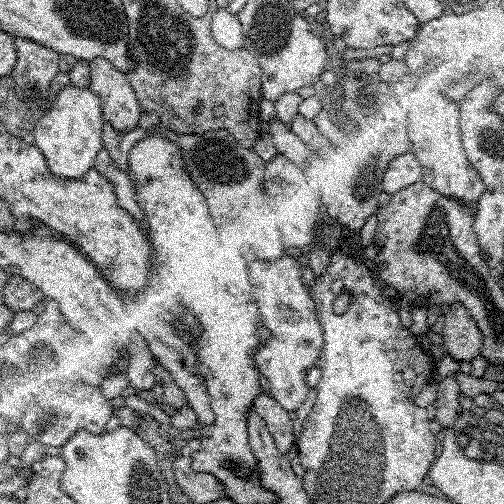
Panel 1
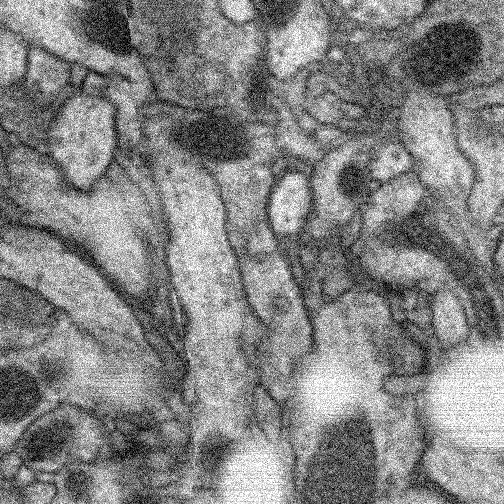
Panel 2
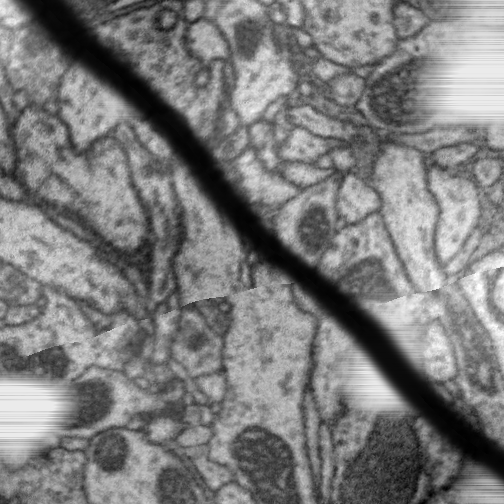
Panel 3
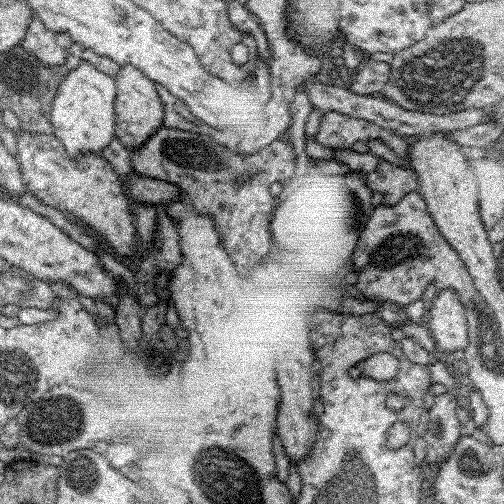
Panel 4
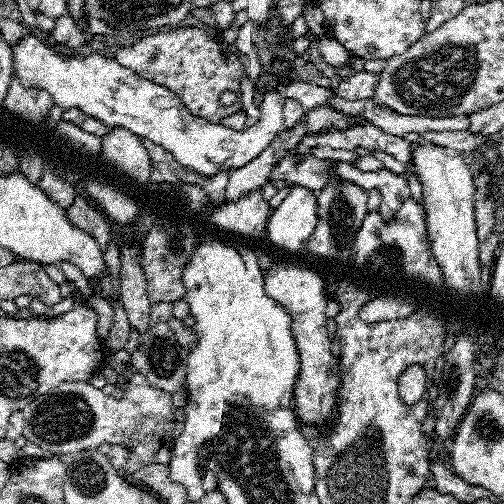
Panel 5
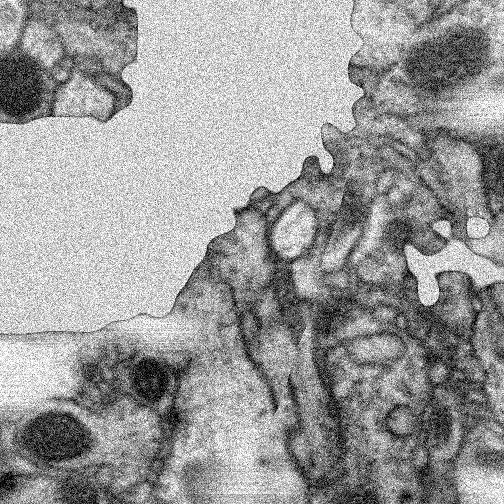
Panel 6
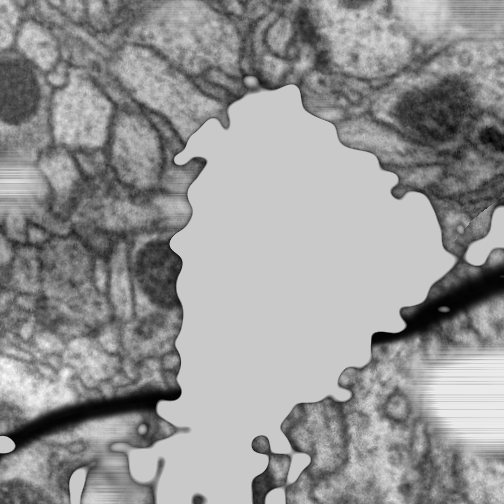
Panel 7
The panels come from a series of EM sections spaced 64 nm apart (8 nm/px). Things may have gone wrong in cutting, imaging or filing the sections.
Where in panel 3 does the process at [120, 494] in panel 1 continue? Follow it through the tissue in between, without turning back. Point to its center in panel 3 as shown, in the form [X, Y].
[149, 497]

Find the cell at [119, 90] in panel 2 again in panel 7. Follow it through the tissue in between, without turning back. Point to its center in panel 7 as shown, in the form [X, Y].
[137, 152]

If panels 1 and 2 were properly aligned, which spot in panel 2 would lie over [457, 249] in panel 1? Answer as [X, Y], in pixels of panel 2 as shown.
[446, 238]

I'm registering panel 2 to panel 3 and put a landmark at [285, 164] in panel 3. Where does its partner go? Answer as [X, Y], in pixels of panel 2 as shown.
[318, 126]

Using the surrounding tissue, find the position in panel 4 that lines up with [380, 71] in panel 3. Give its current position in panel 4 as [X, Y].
[411, 53]

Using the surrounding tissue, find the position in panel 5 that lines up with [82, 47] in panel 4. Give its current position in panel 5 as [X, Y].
[63, 111]

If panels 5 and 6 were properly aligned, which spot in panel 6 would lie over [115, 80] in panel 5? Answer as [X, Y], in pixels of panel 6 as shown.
[126, 37]

